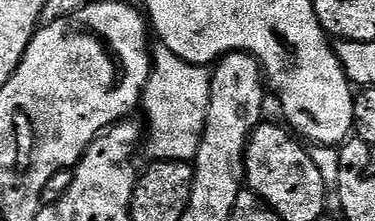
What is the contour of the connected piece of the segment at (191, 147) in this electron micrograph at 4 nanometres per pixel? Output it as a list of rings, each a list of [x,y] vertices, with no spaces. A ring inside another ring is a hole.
[[[164,47],[159,48],[159,53],[157,50],[156,64],[150,70],[150,78],[140,102],[141,108],[146,108],[144,125],[148,130],[144,149],[151,153],[154,161],[193,162],[206,122],[210,74],[209,68],[188,63]]]

